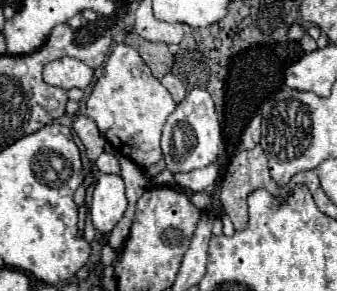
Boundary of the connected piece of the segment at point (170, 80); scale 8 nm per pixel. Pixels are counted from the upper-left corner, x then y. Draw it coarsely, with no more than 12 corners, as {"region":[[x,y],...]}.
{"region":[[174,74],[162,78],[174,102],[184,100],[186,88]]}

